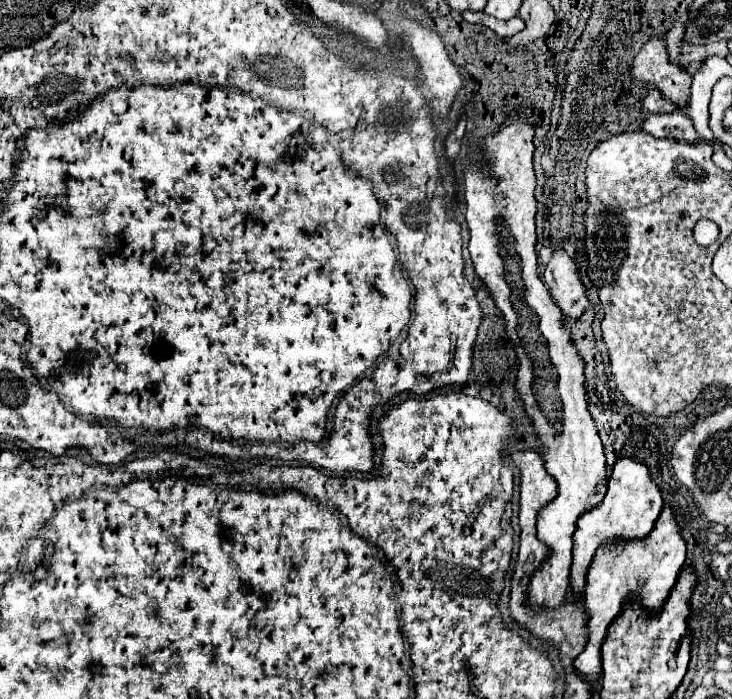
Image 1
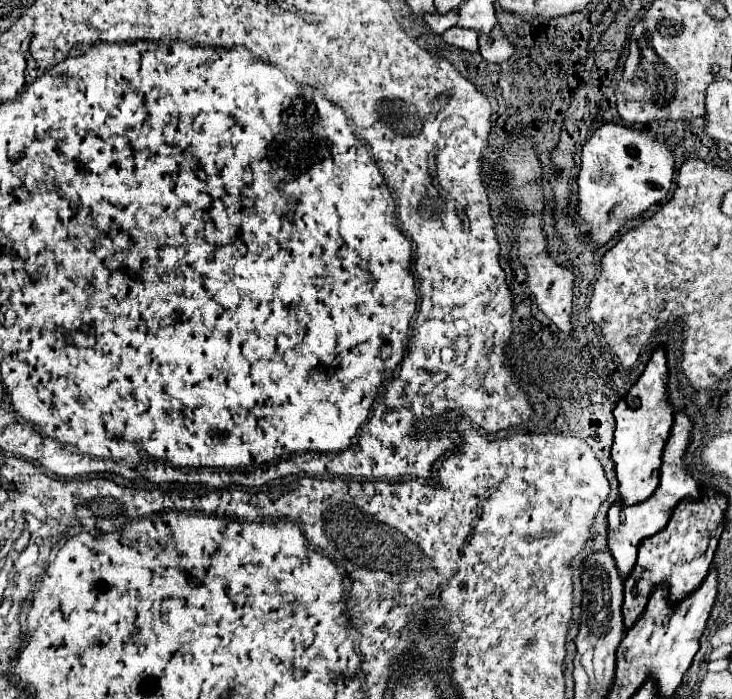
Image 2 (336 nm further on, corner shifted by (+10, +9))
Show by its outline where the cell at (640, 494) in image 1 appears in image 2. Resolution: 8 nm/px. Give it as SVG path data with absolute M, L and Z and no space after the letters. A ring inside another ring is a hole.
M659 347L643 375L637 379L637 383L629 389L629 393L617 403L613 415L617 421L615 427L615 443L611 449L611 457L615 461L615 473L619 479L619 499L625 505L635 505L645 501L659 485L659 467L661 467L661 453L665 447L665 441L669 439L669 429L673 425L673 405L669 403L669 391L667 391L667 355L665 349Z

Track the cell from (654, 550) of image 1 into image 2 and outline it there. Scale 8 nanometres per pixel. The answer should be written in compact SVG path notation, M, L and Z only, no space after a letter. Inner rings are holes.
M679 411L675 413L675 423L673 423L673 429L671 429L671 437L665 445L665 451L663 451L663 465L661 465L661 481L659 481L659 487L655 489L655 493L637 503L637 505L621 505L619 501L609 509L609 549L611 549L611 555L617 563L617 569L623 571L623 575L629 575L635 561L637 561L637 545L649 537L649 535L655 535L657 531L661 531L673 509L677 507L679 501L683 499L697 499L701 497L699 495L699 485L697 481L693 479L693 475L687 471L687 463L685 463L685 451L689 447L689 441L691 441L691 429L693 429L693 419Z

